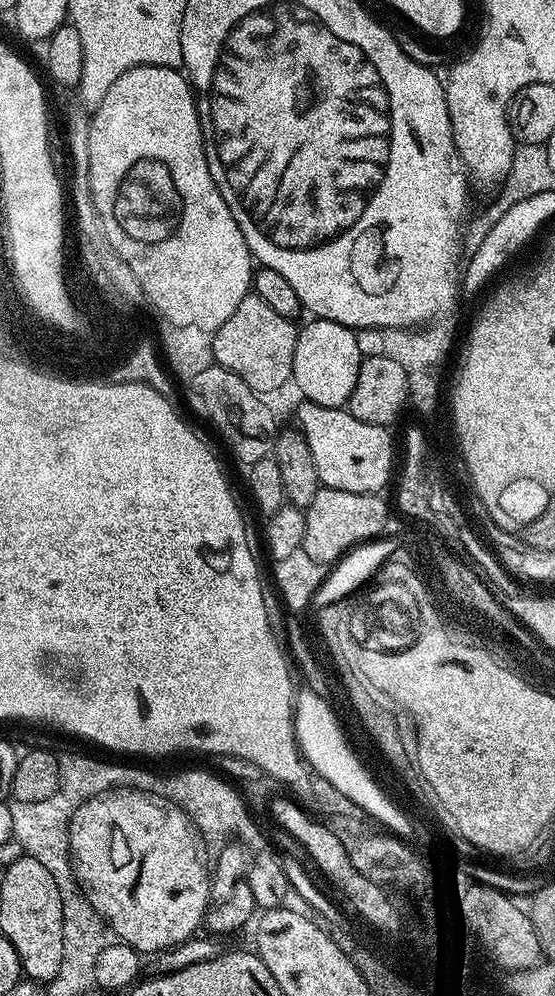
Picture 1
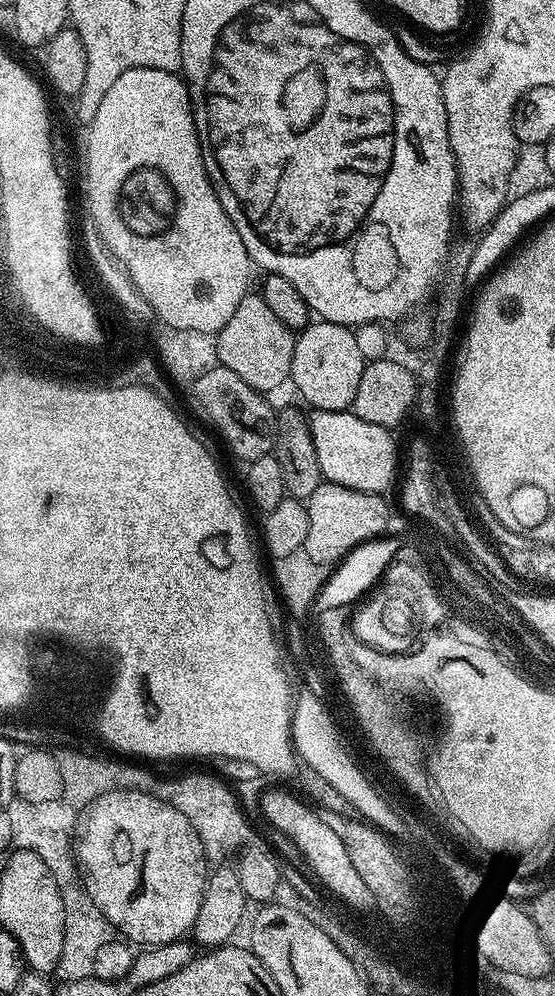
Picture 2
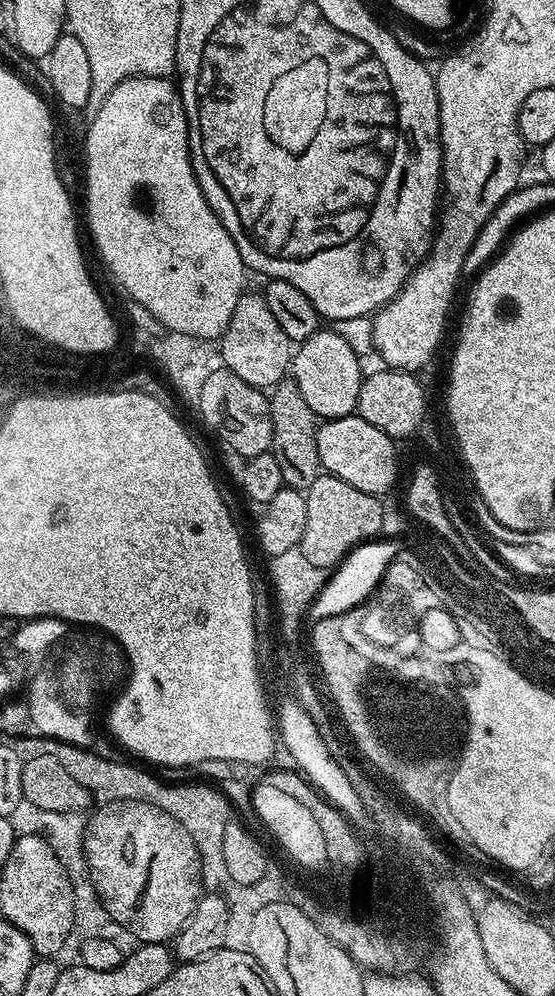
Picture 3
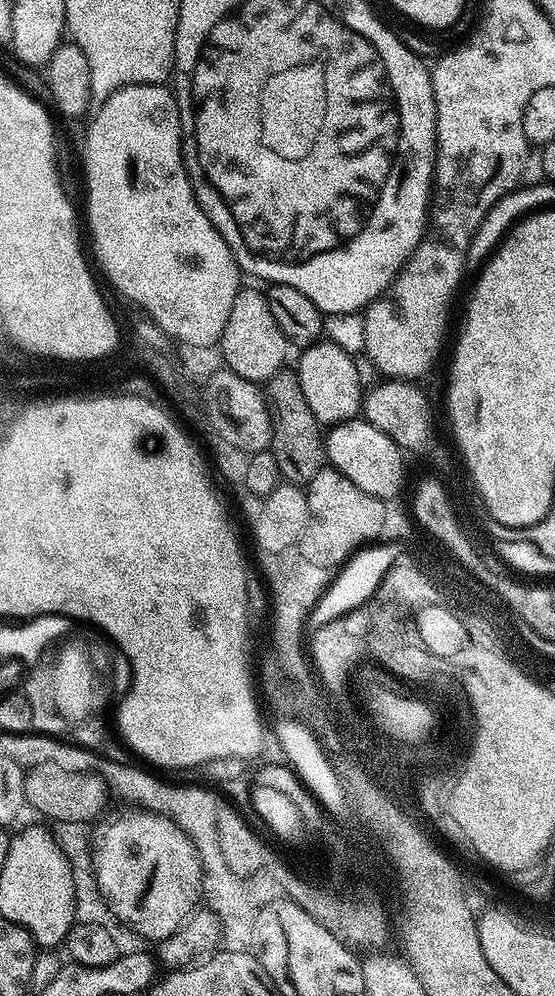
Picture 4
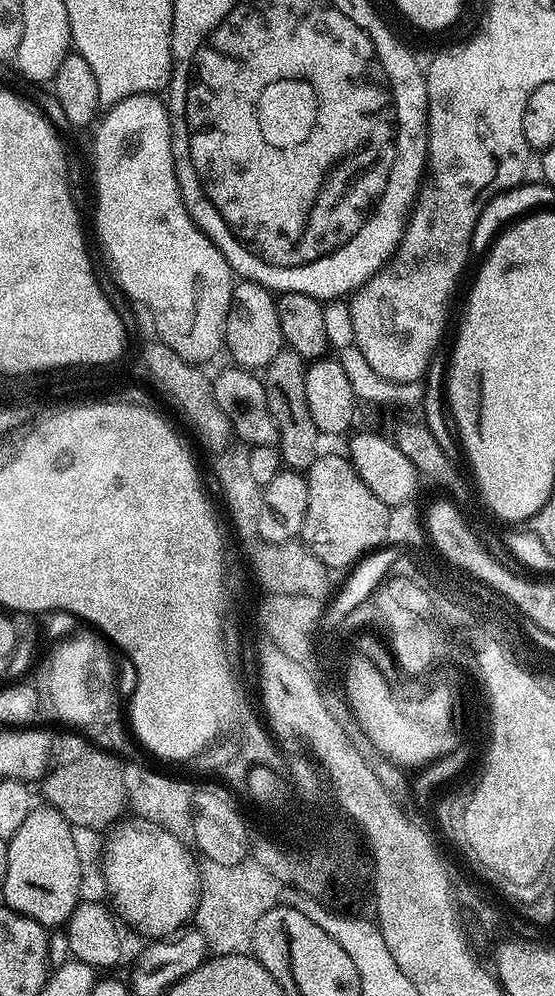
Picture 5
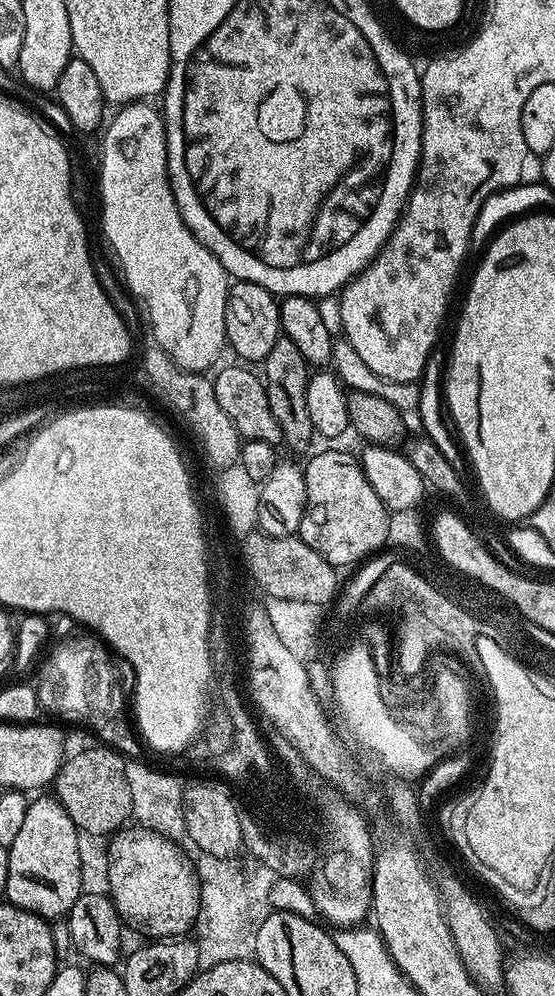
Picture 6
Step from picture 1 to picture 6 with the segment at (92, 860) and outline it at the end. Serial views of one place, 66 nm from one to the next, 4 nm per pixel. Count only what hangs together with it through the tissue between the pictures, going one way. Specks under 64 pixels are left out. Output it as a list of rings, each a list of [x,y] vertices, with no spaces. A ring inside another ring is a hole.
[[[125,826],[108,840],[108,896],[121,921],[141,932],[144,938],[180,938],[193,931],[201,907],[196,901],[196,880],[192,880],[192,868],[188,868],[188,860],[180,856],[178,848],[170,837],[139,826]]]

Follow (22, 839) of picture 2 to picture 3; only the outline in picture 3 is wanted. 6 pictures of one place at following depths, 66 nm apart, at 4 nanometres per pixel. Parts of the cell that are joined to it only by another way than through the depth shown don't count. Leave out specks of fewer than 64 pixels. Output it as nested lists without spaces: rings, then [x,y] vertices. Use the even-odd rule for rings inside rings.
[[[20,800],[18,806],[7,816],[8,821],[14,826],[17,837],[40,836],[54,850],[54,854],[62,862],[70,878],[70,886],[74,894],[74,925],[84,931],[85,937],[106,938],[117,942],[125,939],[126,933],[119,924],[116,924],[106,910],[100,893],[92,885],[92,879],[88,873],[88,863],[84,857],[84,830],[86,820],[77,812],[55,812],[54,810],[42,810],[34,806],[34,802]]]

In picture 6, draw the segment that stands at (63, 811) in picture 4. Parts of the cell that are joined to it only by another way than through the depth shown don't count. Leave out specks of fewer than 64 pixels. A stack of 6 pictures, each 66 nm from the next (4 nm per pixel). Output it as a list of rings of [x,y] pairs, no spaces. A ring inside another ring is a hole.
[[[97,746],[80,752],[77,756],[69,755],[60,766],[60,773],[54,781],[54,798],[70,814],[80,832],[89,832],[108,838],[120,831],[129,823],[132,816],[132,803],[130,802],[130,786],[126,782],[124,773],[125,757],[109,747]]]

